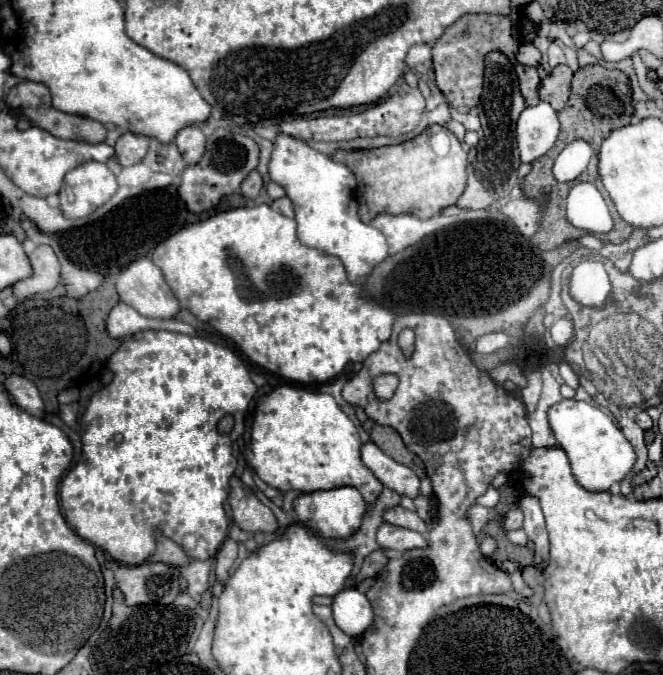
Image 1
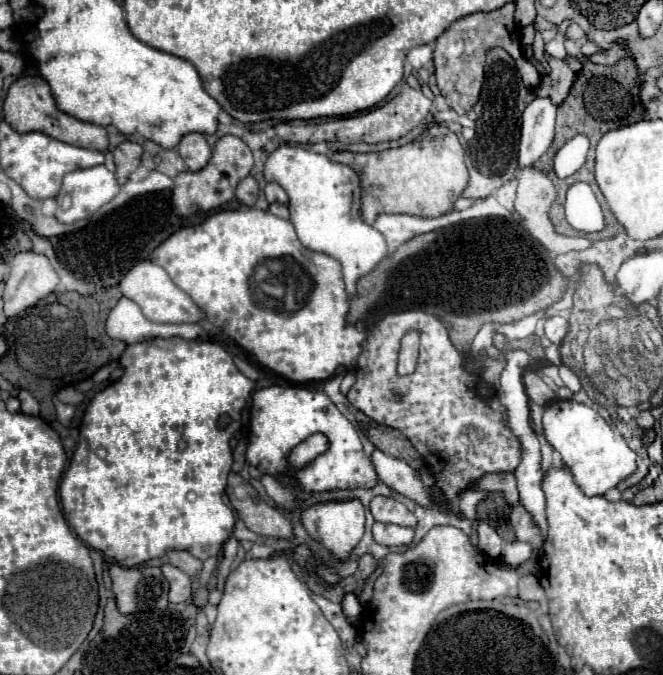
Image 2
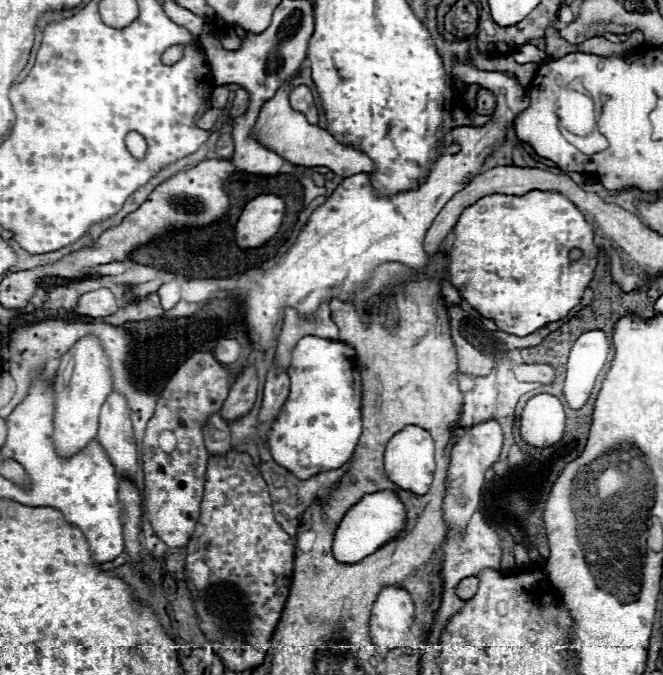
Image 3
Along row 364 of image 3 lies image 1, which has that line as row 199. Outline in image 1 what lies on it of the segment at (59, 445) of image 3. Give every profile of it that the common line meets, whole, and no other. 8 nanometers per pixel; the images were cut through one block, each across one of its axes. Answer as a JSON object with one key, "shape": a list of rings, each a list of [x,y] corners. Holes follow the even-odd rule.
{"shape":[[[86,162],[64,176],[60,210],[66,218],[82,218],[106,204],[118,190],[116,176],[102,162]]]}

